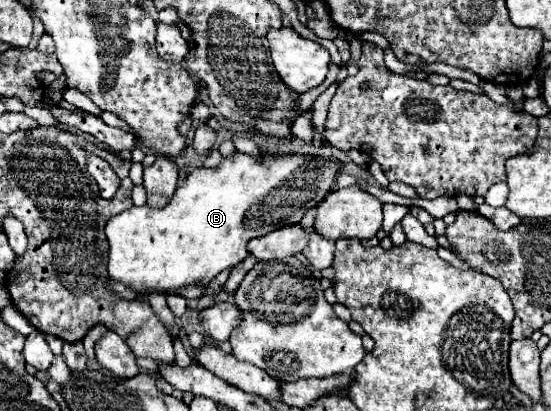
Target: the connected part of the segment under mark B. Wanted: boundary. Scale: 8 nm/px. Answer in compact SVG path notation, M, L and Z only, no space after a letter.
M234 151L232 157L224 157L222 163L214 169L198 167L176 189L172 201L164 209L152 209L148 205L130 207L128 211L114 215L106 223L106 237L110 243L110 279L122 281L124 285L136 289L142 299L148 297L152 291L174 293L178 287L190 283L210 283L212 277L216 277L220 271L234 267L248 255L246 243L250 239L262 237L286 225L300 223L304 213L322 203L324 197L332 191L340 169L342 161L336 157L320 159L300 153L262 153L262 161L258 161L256 157L240 151Z

